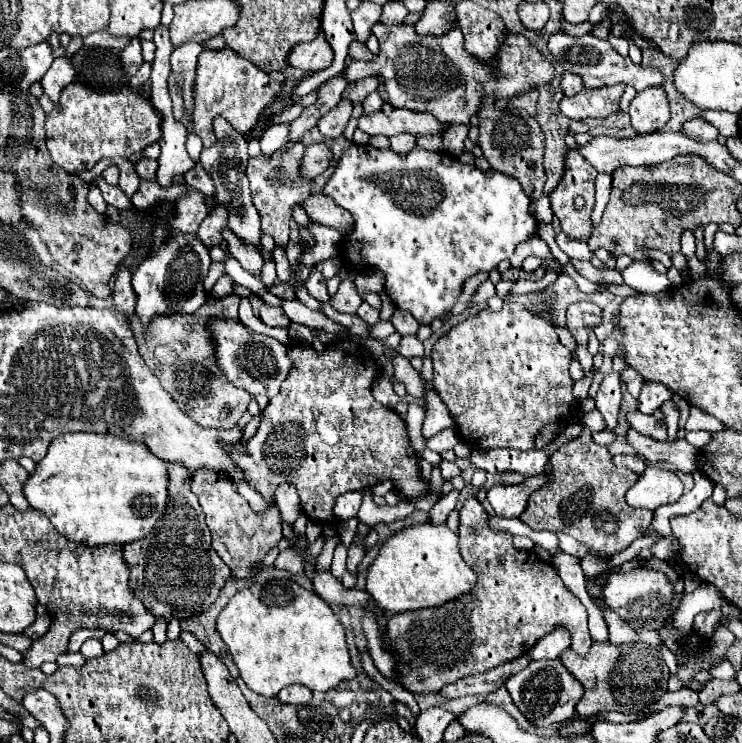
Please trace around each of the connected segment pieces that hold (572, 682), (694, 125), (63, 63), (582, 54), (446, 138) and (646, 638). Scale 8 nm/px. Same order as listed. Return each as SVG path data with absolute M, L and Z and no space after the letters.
M554 658L554 660L534 660L528 668L518 672L506 682L506 688L518 706L518 710L536 726L548 726L554 722L562 722L572 718L576 712L576 704L582 698L582 684L576 682L576 678L566 672L564 664Z
M694 118L694 120L690 120L690 122L686 122L684 124L684 130L682 130L688 138L696 138L696 140L716 140L718 138L718 130L710 124L710 122L706 122L706 120L702 120L702 118Z
M56 58L52 68L42 78L44 94L52 102L58 102L62 88L66 88L70 82L74 82L74 78L76 78L76 70L74 70L70 58Z
M554 34L548 42L550 52L556 56L556 60L566 68L566 72L574 72L584 78L584 84L588 88L600 88L600 86L616 86L616 84L630 84L636 88L636 92L642 92L650 86L662 86L664 74L656 66L644 66L634 64L628 56L620 56L608 40L596 38L592 34L586 36L570 36L570 34Z
M476 115L472 116L468 126L452 124L443 134L444 151L450 156L458 157L464 150L463 140L468 136L469 128L478 124Z
M594 598L594 604L600 608L600 612L604 612L604 620L606 620L612 644L624 644L624 642L646 642L646 644L652 644L652 646L660 644L658 632L648 632L648 630L636 632L628 624L624 624L624 620L620 620L616 616L616 612L612 612L610 608L604 608L598 598Z

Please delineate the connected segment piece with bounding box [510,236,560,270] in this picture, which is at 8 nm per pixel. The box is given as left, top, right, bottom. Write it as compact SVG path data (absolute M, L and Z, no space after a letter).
M534 236L534 238L526 240L524 244L520 244L520 246L516 248L514 256L510 258L510 264L520 270L520 268L522 268L522 262L524 262L528 256L536 256L536 258L540 258L540 260L552 260L552 262L560 264L560 262L552 256L548 244L546 244L544 240L540 240L540 236Z

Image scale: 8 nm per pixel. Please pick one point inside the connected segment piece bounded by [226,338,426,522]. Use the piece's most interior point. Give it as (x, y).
(328, 436)

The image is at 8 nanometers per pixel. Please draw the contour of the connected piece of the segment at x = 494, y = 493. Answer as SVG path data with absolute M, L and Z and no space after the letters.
M552 472L528 478L522 484L516 484L516 486L494 486L494 488L488 490L488 500L490 500L496 516L520 518L520 514L526 508L528 496L536 488L548 484L548 480L552 480Z

